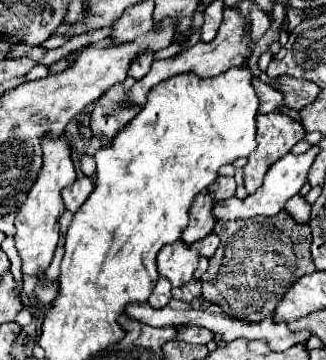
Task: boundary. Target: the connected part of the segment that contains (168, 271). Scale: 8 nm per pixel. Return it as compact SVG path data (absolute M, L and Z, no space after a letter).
M183 240L167 244L157 254L157 270L171 282L171 286L185 286L193 278L197 262L199 252L187 246Z

